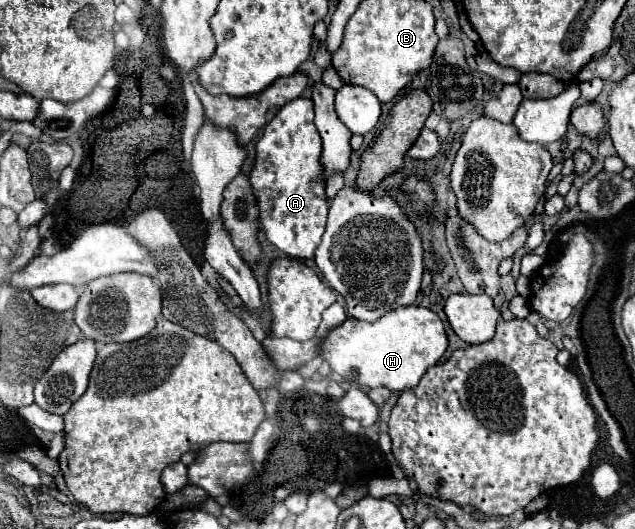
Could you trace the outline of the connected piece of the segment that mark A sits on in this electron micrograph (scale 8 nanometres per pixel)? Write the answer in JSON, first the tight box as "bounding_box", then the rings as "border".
{"bounding_box":[251,97,327,259],"border":[[[297,97],[287,101],[257,143],[251,187],[261,209],[261,227],[267,239],[297,259],[313,259],[327,221],[327,197],[319,187],[319,133],[313,123],[313,101]]]}

